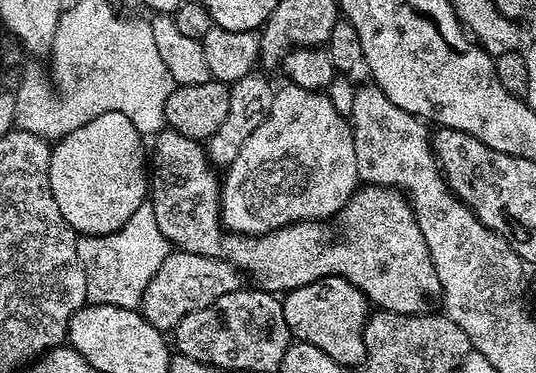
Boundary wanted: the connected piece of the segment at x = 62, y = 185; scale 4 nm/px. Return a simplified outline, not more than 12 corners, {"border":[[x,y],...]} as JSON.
{"border":[[101,114],[54,141],[49,186],[95,236],[148,199],[145,138]]}

